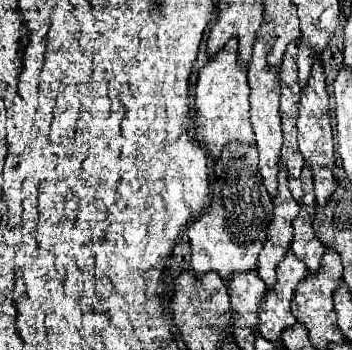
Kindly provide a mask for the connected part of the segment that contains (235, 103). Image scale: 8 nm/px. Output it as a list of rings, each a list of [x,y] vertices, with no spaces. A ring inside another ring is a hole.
[[[231,37],[217,55],[209,59],[205,67],[199,69],[199,81],[197,81],[197,131],[195,139],[201,141],[207,151],[213,155],[213,159],[219,157],[227,141],[255,141],[253,139],[253,127],[249,119],[249,85],[247,85],[247,69],[237,59],[237,37]]]

